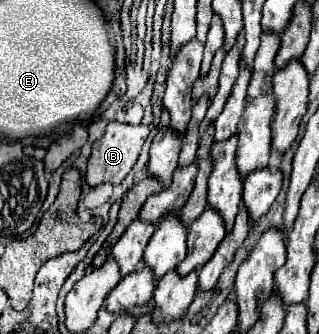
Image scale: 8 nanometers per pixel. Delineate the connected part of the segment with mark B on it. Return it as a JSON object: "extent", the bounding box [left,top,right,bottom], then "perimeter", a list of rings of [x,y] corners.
{"extent":[86,122,150,186],"perimeter":[[[108,122],[104,136],[92,144],[92,154],[88,158],[88,170],[86,170],[88,186],[98,186],[104,182],[120,184],[126,178],[126,174],[134,168],[134,164],[140,156],[140,150],[148,138],[148,132],[150,130],[144,124],[130,126],[130,124],[122,124],[122,122]]]}

